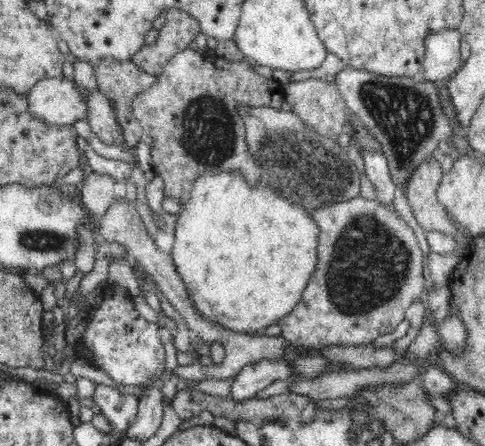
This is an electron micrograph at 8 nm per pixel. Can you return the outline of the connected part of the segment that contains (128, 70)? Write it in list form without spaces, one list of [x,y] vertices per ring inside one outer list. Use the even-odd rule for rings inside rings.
[[[107,56],[97,62],[95,66],[95,77],[99,92],[116,105],[116,117],[120,126],[122,126],[124,143],[131,150],[134,150],[144,130],[136,117],[134,117],[132,102],[138,94],[144,94],[146,90],[154,86],[154,84],[158,82],[158,76],[144,72],[140,67],[136,66],[131,59],[118,61],[118,59],[113,56]]]

